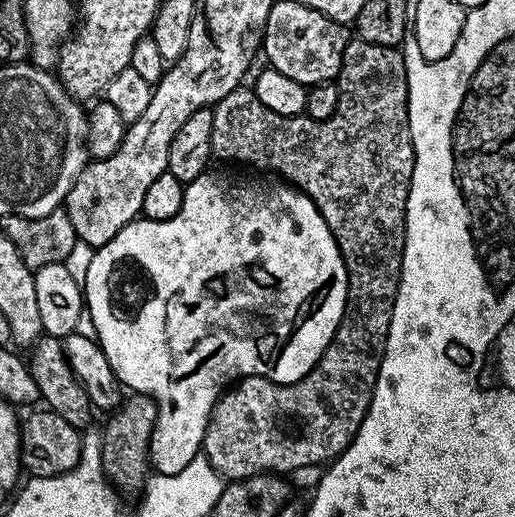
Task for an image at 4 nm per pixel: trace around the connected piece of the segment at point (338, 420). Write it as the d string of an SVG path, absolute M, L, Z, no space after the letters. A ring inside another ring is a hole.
M359 37L353 38L342 53L342 69L334 80L336 88L340 90L336 112L328 119L310 119L298 115L279 115L274 113L274 109L266 109L262 101L258 101L255 90L251 86L241 85L235 87L222 101L218 101L211 108L214 117L214 129L212 130L212 154L218 160L237 159L240 163L249 163L252 167L264 171L269 167L272 171L277 171L279 178L283 182L301 190L305 195L309 195L330 233L334 233L334 241L342 253L342 261L346 265L348 274L348 296L344 306L344 316L338 325L335 337L330 341L330 345L322 353L322 357L302 377L293 383L275 383L266 377L246 377L239 380L235 385L229 386L216 402L216 409L212 413L212 419L208 423L208 438L206 440L206 454L210 465L221 477L228 481L238 479L248 479L252 475L261 473L290 473L299 466L321 466L336 458L337 455L348 448L350 440L356 436L362 421L368 412L368 406L372 400L372 394L376 388L376 378L380 372L380 358L384 356L384 346L388 340L388 330L390 321L394 313L394 301L398 293L398 285L402 281L400 266L404 260L404 218L406 217L406 201L408 200L408 186L414 173L414 145L410 137L408 128L408 74L404 64L404 56L397 48L383 47L367 43Z

